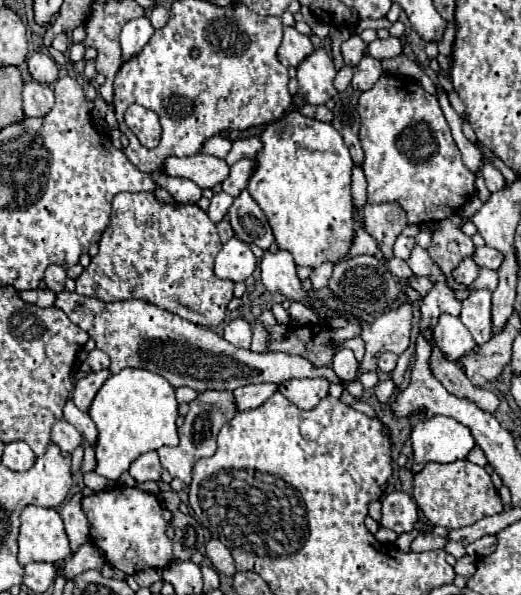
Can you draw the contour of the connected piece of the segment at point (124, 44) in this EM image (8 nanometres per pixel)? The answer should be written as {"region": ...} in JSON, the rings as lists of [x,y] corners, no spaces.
{"region":[[[141,16],[135,18],[131,22],[127,22],[121,30],[121,48],[123,48],[123,60],[129,60],[131,56],[135,56],[143,44],[147,44],[147,40],[153,34],[153,26],[149,22],[149,18]]]}

